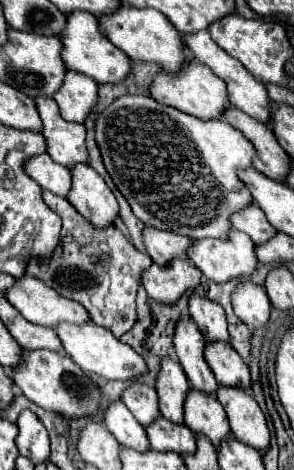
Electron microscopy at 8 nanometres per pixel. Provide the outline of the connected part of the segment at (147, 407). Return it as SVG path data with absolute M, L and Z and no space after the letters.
M134 382L122 394L122 400L144 428L148 428L150 424L156 422L156 418L160 418L158 394L156 394L156 390L152 386L146 386L142 382Z

